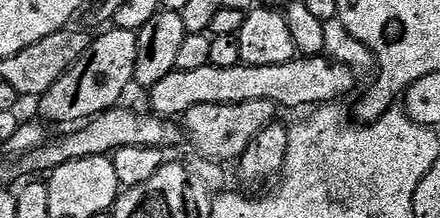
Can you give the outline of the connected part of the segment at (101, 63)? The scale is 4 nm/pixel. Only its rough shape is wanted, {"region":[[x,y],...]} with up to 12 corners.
{"region":[[112,28],[54,88],[45,123],[84,124],[121,105],[136,77],[137,31]]}

